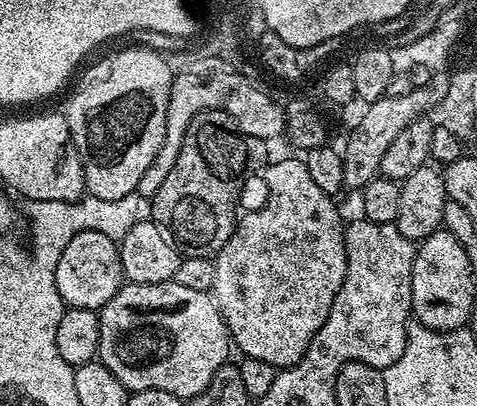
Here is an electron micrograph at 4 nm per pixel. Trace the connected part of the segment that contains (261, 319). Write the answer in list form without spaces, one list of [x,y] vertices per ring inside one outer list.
[[[299,156],[274,161],[272,170],[264,177],[268,188],[264,206],[245,217],[243,214],[228,242],[215,254],[210,292],[228,325],[231,344],[235,348],[237,345],[244,357],[262,359],[262,363],[270,363],[279,371],[300,362],[306,347],[310,347],[310,339],[326,323],[348,264],[344,242],[346,225],[340,222],[340,213],[332,202],[335,201],[333,194],[314,184],[310,171],[306,171],[306,163]]]

